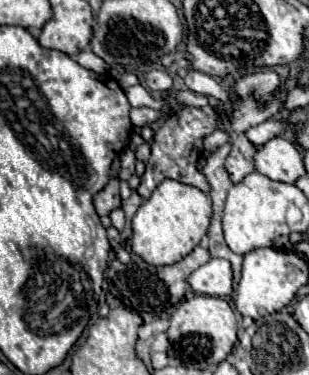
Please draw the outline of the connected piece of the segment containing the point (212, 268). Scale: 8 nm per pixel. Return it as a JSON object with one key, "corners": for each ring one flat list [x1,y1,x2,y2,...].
{"corners":[[213,257,209,263,201,265,191,277,189,285,193,291,203,295,227,297,233,295,233,271,227,259]]}

